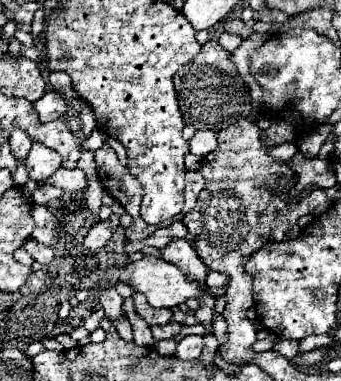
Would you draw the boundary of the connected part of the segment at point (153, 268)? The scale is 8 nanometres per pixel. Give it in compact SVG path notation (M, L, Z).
M145 256L143 260L139 262L131 262L125 266L125 270L121 272L121 282L133 286L137 292L143 292L149 300L151 306L155 308L173 308L173 306L179 306L179 304L185 304L187 300L197 300L201 302L203 298L217 298L215 294L211 294L209 286L203 284L203 282L195 282L191 278L187 278L183 274L183 270L179 270L175 264L171 262L165 262L161 258L155 258L155 256Z

